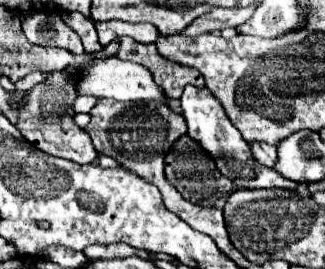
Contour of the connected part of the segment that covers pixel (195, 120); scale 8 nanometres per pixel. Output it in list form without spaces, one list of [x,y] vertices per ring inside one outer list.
[[[191,84],[185,86],[183,96],[181,96],[181,108],[183,108],[183,116],[189,126],[187,130],[189,136],[195,138],[203,146],[203,150],[215,158],[219,172],[231,178],[235,186],[239,188],[285,188],[285,190],[297,188],[297,184],[293,184],[291,180],[285,180],[273,168],[265,168],[263,164],[257,164],[257,160],[253,160],[241,132],[231,124],[225,110],[221,108],[221,102],[207,88],[197,88]]]

